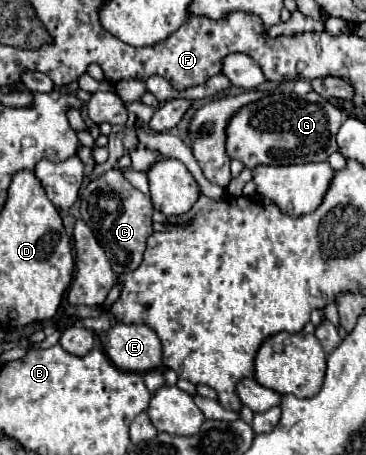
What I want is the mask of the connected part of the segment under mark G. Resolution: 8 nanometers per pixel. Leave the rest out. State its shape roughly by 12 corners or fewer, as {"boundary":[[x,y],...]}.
{"boundary":[[310,91],[264,97],[226,129],[248,169],[326,161],[344,113]]}

